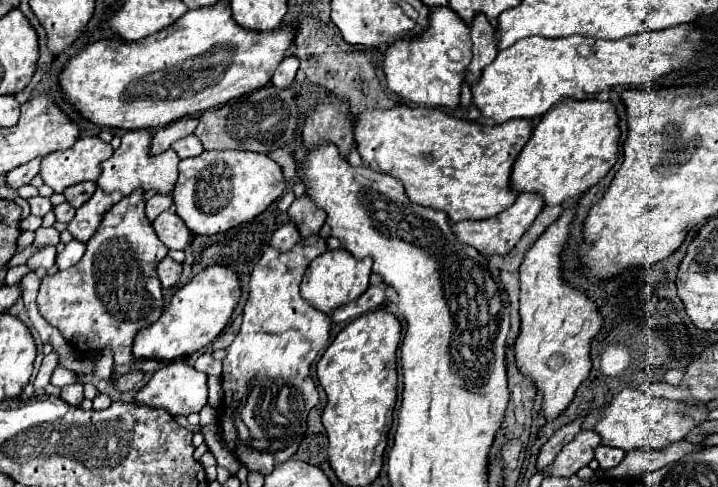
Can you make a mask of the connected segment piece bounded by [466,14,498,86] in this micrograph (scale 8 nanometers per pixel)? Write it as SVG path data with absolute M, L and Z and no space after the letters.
M476 14L470 22L470 32L472 32L472 62L466 70L466 80L472 86L478 78L484 66L488 66L498 50L496 50L496 42L492 38L494 28L490 26L488 18L484 14Z

